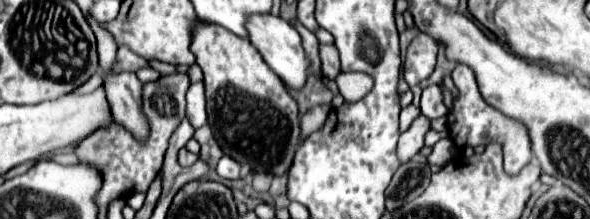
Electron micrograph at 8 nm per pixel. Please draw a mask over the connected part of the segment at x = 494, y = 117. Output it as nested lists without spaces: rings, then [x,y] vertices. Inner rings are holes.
[[[455,66],[455,70],[453,70],[453,82],[459,88],[459,98],[453,102],[453,112],[449,114],[449,126],[447,126],[453,144],[459,146],[459,148],[465,148],[465,146],[473,146],[475,148],[479,144],[497,142],[503,148],[505,172],[507,174],[517,174],[525,164],[529,164],[533,160],[527,128],[523,124],[507,118],[505,114],[501,114],[499,110],[495,110],[493,106],[489,106],[481,98],[479,90],[477,90],[475,74],[471,72],[471,68],[467,68],[467,66]]]

